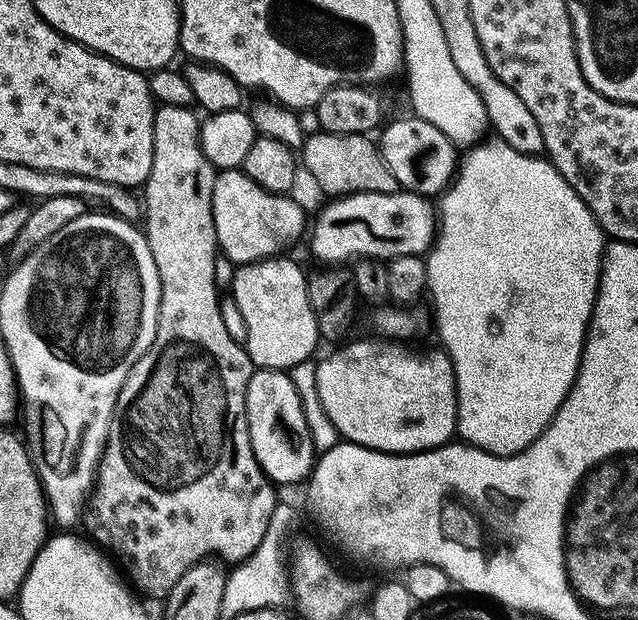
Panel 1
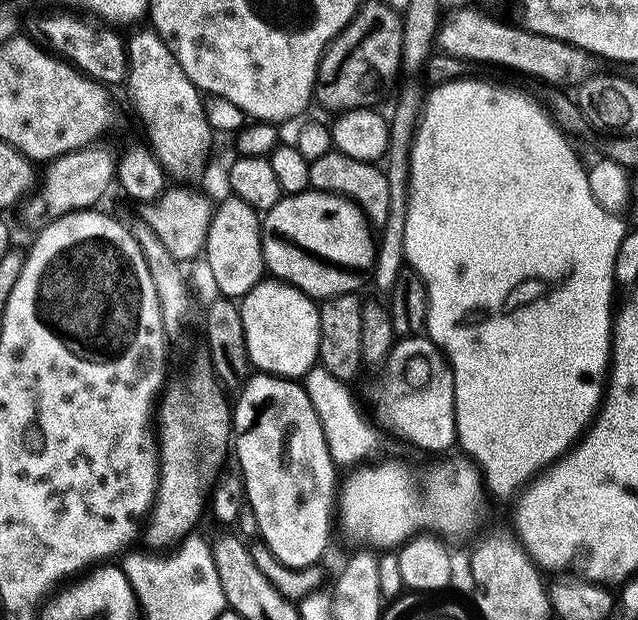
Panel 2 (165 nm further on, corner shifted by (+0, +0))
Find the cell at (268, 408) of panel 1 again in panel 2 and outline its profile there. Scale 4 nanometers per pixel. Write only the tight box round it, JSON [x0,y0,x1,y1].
[234,374,338,570]

